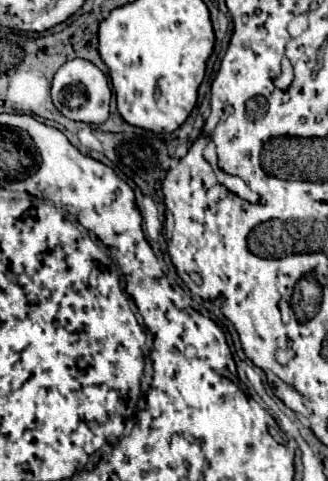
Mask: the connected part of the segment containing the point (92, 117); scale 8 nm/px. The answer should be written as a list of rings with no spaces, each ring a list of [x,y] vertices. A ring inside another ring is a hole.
[[[75,58],[75,60],[65,62],[53,78],[51,96],[53,96],[55,108],[71,120],[87,122],[87,124],[103,124],[109,116],[109,102],[111,102],[109,82],[107,82],[105,74],[89,60]]]

